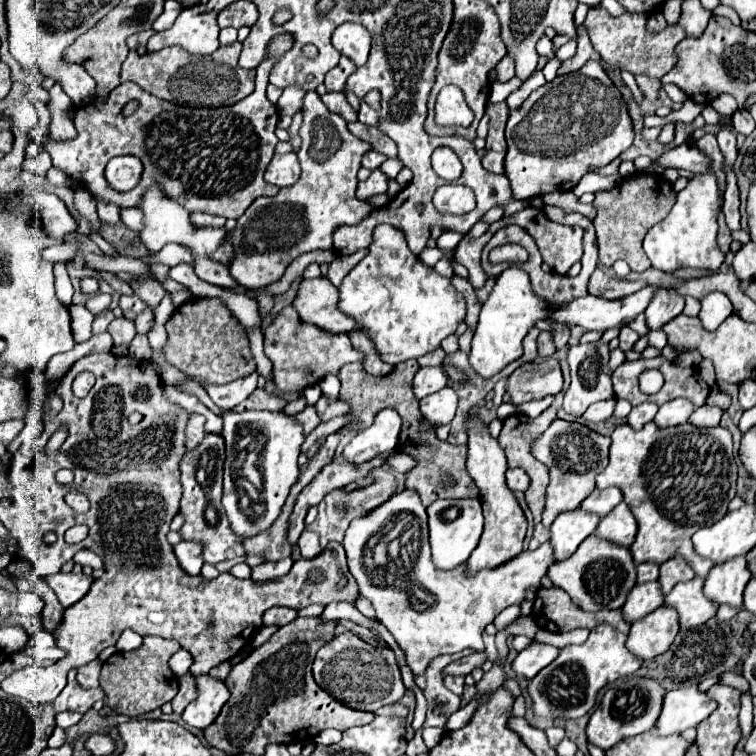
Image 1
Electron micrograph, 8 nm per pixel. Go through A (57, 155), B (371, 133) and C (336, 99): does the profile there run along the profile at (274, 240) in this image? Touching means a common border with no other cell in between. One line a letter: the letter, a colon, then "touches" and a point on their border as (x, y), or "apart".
A: touches (256, 199)
B: touches (358, 137)
C: touches (332, 111)

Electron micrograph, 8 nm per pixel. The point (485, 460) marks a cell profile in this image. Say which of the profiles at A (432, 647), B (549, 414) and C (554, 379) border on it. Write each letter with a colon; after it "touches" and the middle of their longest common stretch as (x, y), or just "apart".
A: touches (490, 568)
B: touches (504, 452)
C: apart

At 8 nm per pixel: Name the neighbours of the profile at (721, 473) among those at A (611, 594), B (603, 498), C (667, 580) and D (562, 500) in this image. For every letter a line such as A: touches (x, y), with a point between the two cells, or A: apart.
A: touches (632, 556)
B: touches (617, 487)
C: touches (684, 558)
D: touches (605, 466)

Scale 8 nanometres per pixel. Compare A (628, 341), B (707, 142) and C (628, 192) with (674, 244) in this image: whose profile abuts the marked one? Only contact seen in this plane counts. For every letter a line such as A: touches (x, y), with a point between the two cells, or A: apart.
A: apart
B: touches (711, 164)
C: touches (650, 227)

